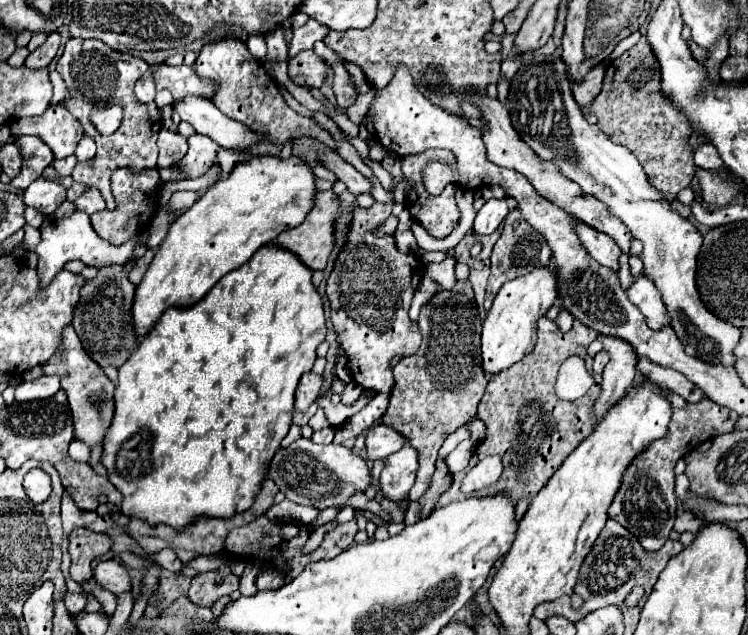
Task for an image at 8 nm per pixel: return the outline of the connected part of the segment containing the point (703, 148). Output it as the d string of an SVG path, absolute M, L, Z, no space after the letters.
M700 144L694 152L694 160L696 160L696 166L700 168L706 168L706 170L728 170L724 166L724 162L720 160L716 148L712 148L712 144Z

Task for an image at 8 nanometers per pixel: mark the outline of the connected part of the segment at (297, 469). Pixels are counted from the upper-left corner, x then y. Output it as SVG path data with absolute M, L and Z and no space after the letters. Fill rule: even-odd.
M298 438L288 448L280 448L268 468L268 478L296 504L310 504L314 508L344 508L354 490L366 490L370 484L370 470L362 456L354 454L342 444L316 444L310 438Z

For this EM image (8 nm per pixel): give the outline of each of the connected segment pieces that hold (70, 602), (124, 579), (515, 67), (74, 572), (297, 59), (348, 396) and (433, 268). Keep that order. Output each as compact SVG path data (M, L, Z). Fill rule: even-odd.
M68 594L64 602L66 602L68 612L74 616L74 614L78 614L78 612L84 610L84 606L86 606L86 596L84 596L84 594Z
M116 560L100 562L96 566L94 578L96 578L96 582L102 588L106 588L106 590L110 590L114 594L122 594L122 592L130 592L132 590L132 578L130 578L126 566L116 562Z
M515 55L502 61L501 74L508 80L512 80L514 74L518 72L522 66L522 55Z
M74 528L68 536L68 552L72 558L70 578L78 584L86 584L92 578L92 560L110 552L114 546L112 536L94 532L90 528Z
M302 50L292 60L288 60L288 74L296 84L320 88L330 72L330 64L318 58L314 50Z
M350 382L350 384L348 384L348 388L346 388L346 390L344 390L344 394L342 394L342 404L346 404L346 406L348 406L348 404L352 404L352 402L362 394L362 392L364 392L364 390L362 390L362 386L358 386L356 382Z
M454 248L446 251L448 256L441 263L431 263L425 268L424 276L437 281L445 289L452 289L457 279L455 276L456 260L453 258Z

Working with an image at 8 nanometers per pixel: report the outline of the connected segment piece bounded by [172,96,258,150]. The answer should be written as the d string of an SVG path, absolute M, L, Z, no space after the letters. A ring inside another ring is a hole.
M186 96L172 102L172 110L184 120L190 122L196 132L210 136L216 144L228 150L240 150L258 142L256 132L244 128L244 124L224 116L212 100L202 96Z

